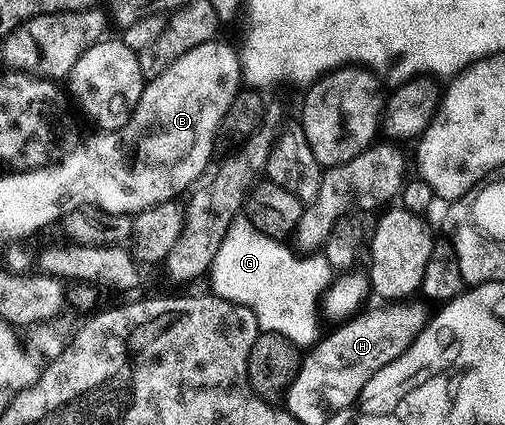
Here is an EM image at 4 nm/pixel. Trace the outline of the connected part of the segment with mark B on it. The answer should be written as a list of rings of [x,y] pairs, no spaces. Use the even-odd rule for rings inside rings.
[[[216,37],[197,45],[173,61],[157,78],[146,80],[140,100],[123,128],[100,130],[57,161],[57,213],[66,215],[69,211],[98,208],[111,215],[134,217],[153,205],[174,200],[178,191],[186,192],[204,178],[203,170],[211,154],[217,151],[221,121],[241,90],[238,50],[221,39]]]

